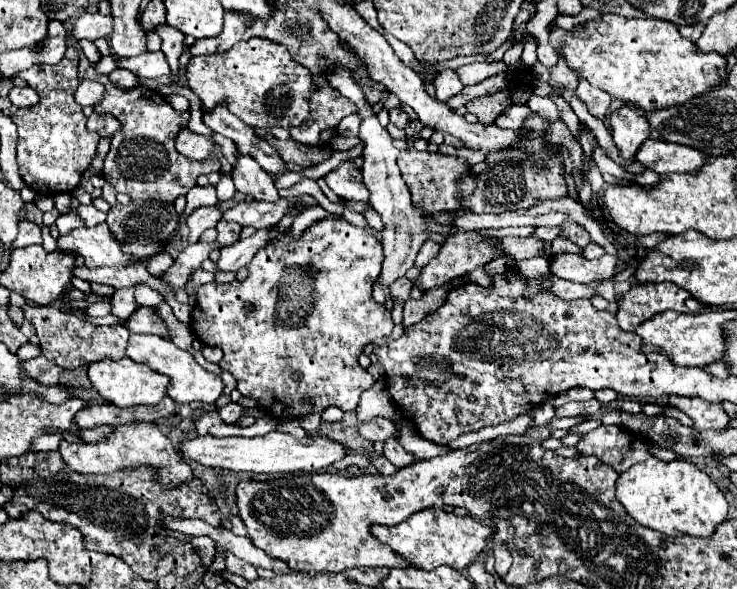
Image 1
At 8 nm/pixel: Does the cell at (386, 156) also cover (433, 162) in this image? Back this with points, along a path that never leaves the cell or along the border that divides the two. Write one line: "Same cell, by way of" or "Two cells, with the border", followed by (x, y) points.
Two cells, with the border (401, 152), (398, 155), (397, 164), (400, 168), (402, 179), (410, 190), (415, 206), (423, 212)

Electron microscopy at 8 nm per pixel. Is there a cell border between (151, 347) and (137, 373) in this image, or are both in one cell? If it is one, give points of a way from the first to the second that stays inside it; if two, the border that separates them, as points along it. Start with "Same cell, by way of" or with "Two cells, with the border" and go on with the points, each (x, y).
Two cells, with the border (126, 356), (132, 359), (132, 361), (136, 361), (136, 363), (148, 365), (150, 369), (168, 376), (167, 396)

